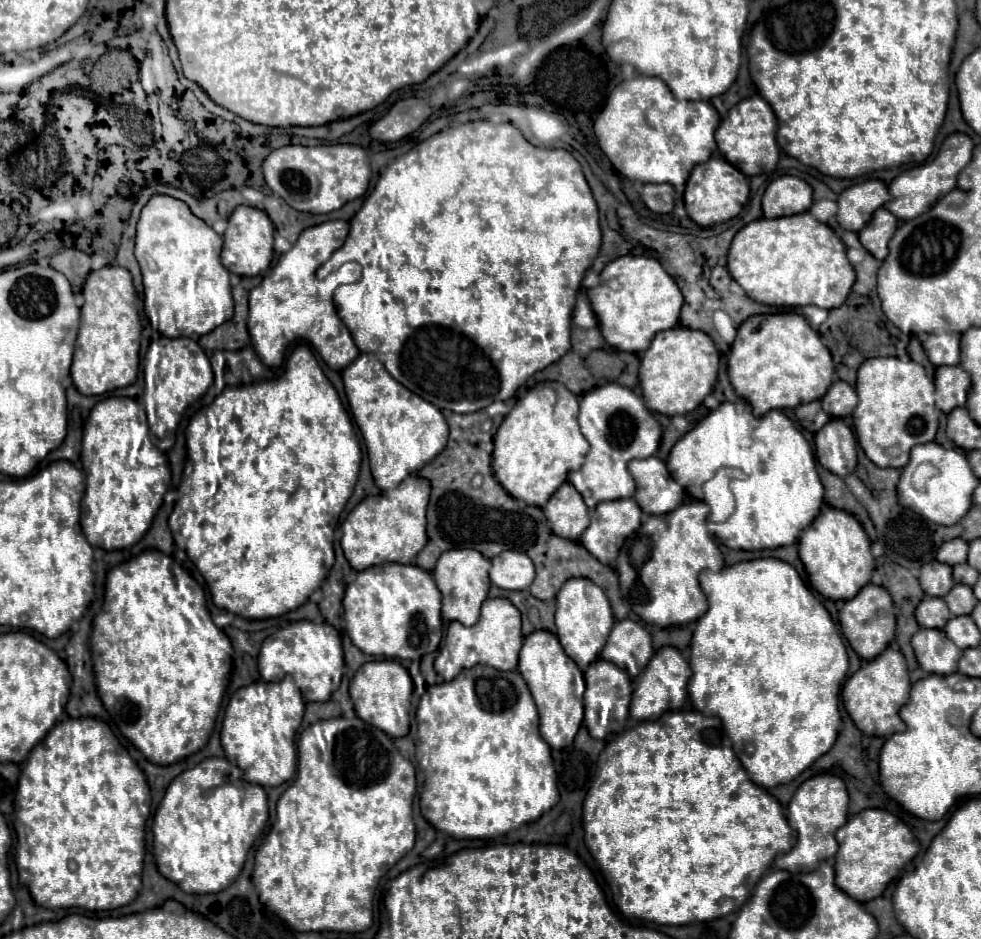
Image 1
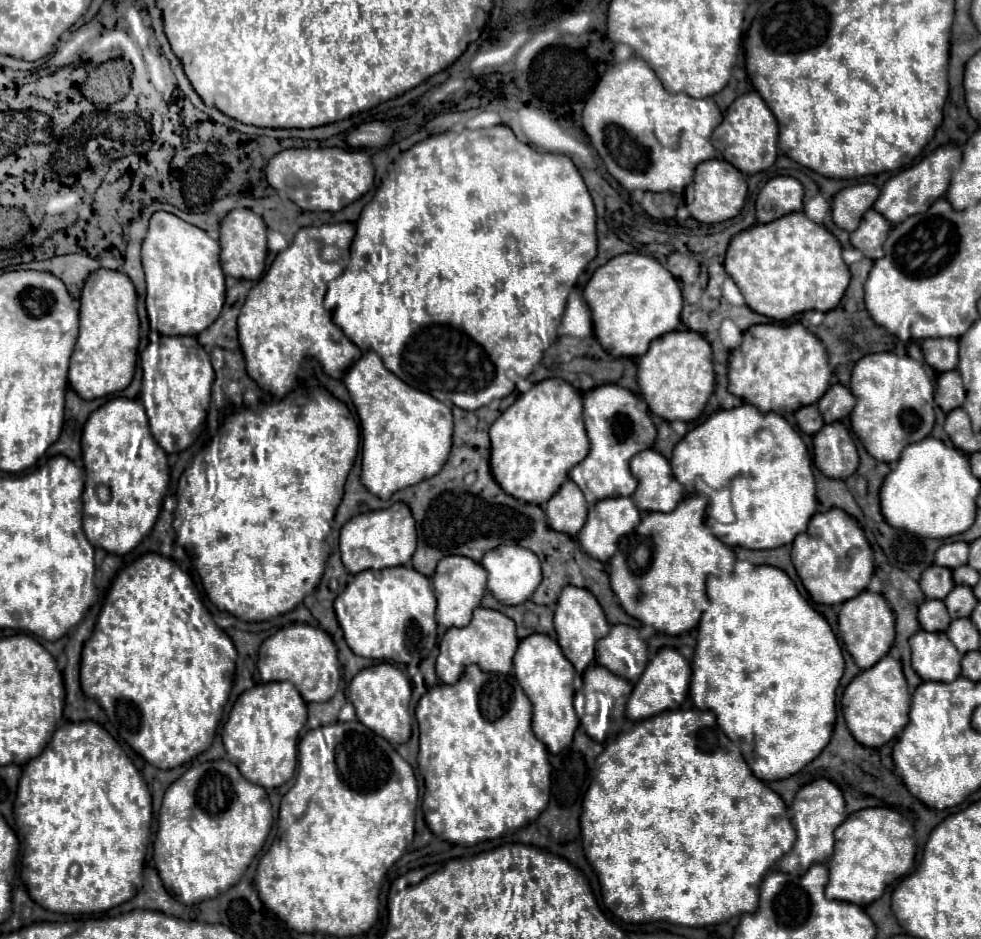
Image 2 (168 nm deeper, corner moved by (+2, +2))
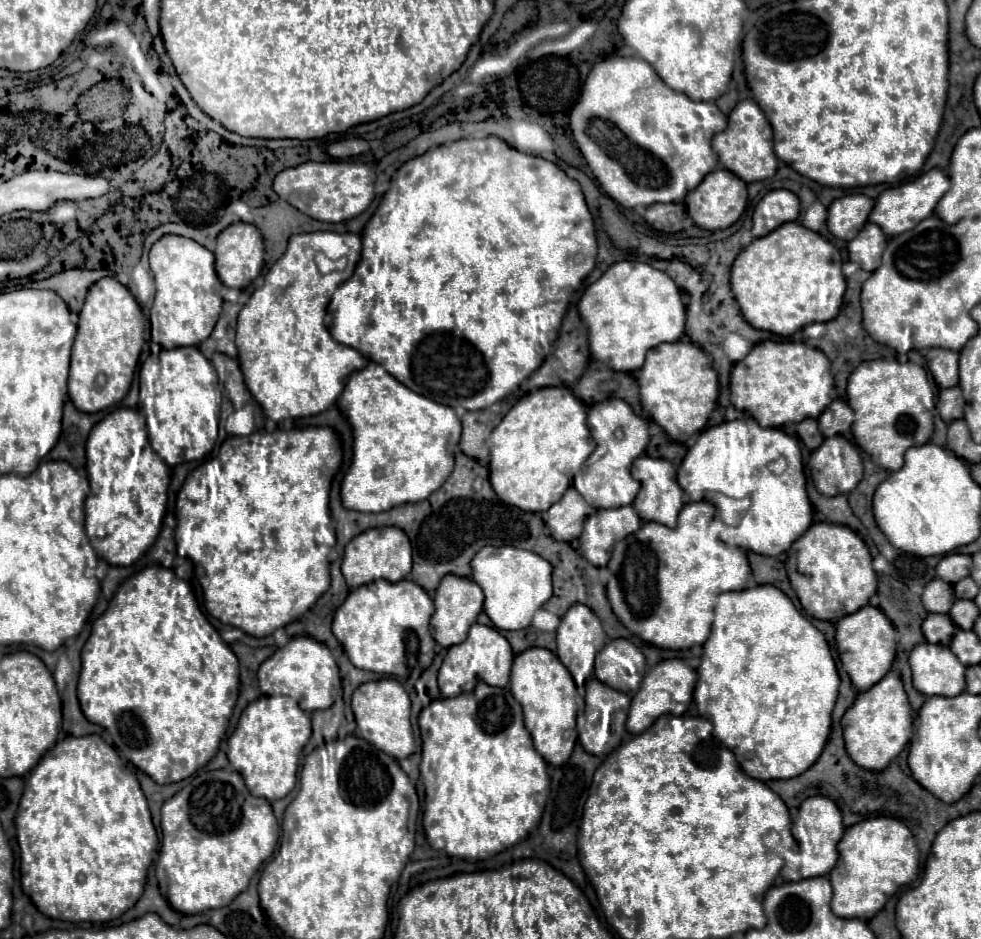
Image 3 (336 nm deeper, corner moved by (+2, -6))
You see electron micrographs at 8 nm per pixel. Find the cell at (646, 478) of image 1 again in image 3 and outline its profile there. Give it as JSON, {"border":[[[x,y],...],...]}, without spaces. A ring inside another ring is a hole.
{"border":[[[641,456],[637,458],[637,462],[633,462],[633,470],[631,470],[633,478],[637,478],[641,482],[641,490],[633,502],[633,508],[637,510],[637,514],[641,516],[641,520],[645,522],[661,522],[665,526],[675,526],[677,522],[677,514],[683,506],[683,490],[677,486],[677,472],[673,468],[671,462],[663,460],[663,458],[649,458],[649,456]]]}

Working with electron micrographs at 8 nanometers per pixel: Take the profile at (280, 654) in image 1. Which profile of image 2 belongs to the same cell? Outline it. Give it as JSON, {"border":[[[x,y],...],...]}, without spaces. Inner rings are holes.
{"border":[[[291,624],[267,638],[259,650],[257,662],[263,682],[287,680],[293,682],[305,702],[327,702],[333,698],[339,684],[339,660],[337,648],[331,636],[309,624]]]}

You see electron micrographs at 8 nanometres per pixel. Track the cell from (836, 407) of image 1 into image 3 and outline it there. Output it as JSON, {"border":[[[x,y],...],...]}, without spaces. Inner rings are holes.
{"border":[[[839,398],[833,400],[819,416],[819,426],[825,438],[837,436],[837,434],[849,436],[851,424],[853,424],[853,410],[845,400],[839,400]]]}

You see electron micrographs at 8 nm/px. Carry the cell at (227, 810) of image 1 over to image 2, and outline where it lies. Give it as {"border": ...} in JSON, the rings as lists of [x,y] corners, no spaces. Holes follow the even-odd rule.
{"border":[[[227,760],[191,766],[167,788],[159,812],[153,860],[163,886],[187,906],[229,890],[265,846],[271,822],[271,802],[265,788],[245,780],[237,766]]]}

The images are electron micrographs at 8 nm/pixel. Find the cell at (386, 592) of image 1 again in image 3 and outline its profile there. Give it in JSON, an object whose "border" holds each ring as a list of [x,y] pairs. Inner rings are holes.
{"border":[[[377,580],[369,586],[359,586],[349,592],[347,600],[335,612],[333,634],[343,644],[349,660],[357,668],[379,672],[379,674],[393,674],[401,678],[409,678],[413,674],[417,678],[423,670],[431,666],[435,656],[435,640],[429,632],[431,614],[433,614],[433,600],[413,580],[399,580],[399,582]]]}

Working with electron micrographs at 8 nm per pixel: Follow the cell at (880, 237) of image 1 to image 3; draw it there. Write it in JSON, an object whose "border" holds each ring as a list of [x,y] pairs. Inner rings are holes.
{"border":[[[867,222],[861,234],[857,234],[857,238],[849,242],[849,258],[857,262],[863,270],[873,272],[877,270],[877,266],[881,266],[881,254],[885,244],[887,244],[887,238],[883,230],[877,224]]]}

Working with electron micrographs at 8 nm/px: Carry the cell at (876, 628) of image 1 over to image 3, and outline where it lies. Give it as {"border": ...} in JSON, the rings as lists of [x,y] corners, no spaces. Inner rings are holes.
{"border":[[[863,606],[861,610],[841,618],[837,621],[837,634],[835,634],[837,650],[841,652],[841,664],[851,676],[851,682],[857,690],[867,690],[877,682],[877,678],[883,678],[895,658],[895,630],[889,618],[875,606]]]}

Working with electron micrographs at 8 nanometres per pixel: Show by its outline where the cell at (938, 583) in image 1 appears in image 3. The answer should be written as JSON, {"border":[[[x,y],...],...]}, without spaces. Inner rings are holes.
{"border":[[[933,578],[927,586],[925,592],[921,596],[923,606],[927,608],[927,612],[949,612],[949,606],[953,606],[955,602],[955,594],[953,594],[953,586],[943,582],[941,578]]]}

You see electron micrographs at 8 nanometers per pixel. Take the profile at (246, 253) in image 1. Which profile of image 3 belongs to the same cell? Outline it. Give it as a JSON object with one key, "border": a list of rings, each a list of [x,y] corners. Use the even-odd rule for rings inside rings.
{"border":[[[235,222],[227,226],[219,236],[217,236],[217,248],[215,248],[215,268],[221,278],[221,282],[229,288],[245,288],[249,286],[261,272],[263,266],[263,236],[253,224],[245,222]]]}

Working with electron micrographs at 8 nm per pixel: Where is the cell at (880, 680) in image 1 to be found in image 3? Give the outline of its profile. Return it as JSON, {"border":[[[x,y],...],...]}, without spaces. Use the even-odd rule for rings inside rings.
{"border":[[[891,670],[847,708],[841,718],[845,748],[855,764],[867,770],[885,770],[885,766],[907,746],[913,736],[913,710],[903,690],[901,678]]]}

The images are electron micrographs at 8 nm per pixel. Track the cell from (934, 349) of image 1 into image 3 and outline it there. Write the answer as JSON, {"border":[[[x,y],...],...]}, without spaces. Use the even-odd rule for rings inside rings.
{"border":[[[931,348],[925,354],[927,366],[941,388],[955,386],[959,382],[959,354],[945,348]]]}

